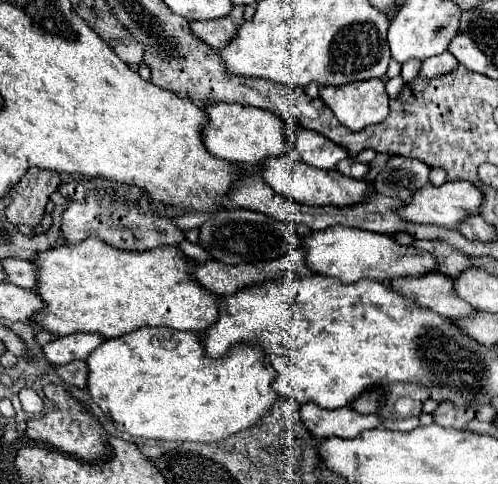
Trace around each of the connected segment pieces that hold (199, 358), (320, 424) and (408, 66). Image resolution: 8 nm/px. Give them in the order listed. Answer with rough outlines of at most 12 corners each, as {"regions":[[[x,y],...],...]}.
{"regions":[[[142,328],[88,358],[116,430],[214,442],[278,394],[268,358]],[[300,406],[304,426],[316,438],[354,438],[376,428],[378,416],[350,406],[324,410]],[[416,59],[402,64],[401,77],[410,83],[418,75],[421,62]]]}

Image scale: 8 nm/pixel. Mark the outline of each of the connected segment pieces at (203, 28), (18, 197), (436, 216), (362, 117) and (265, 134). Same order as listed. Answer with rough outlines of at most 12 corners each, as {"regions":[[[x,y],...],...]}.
{"regions":[[[242,6],[230,16],[190,22],[190,30],[220,50],[242,24]],[[30,168],[4,208],[12,224],[36,226],[62,184],[58,172]],[[468,182],[426,184],[398,208],[408,222],[456,228],[482,194]],[[382,80],[322,86],[320,98],[352,132],[388,116]],[[206,106],[202,142],[256,166],[290,148],[290,126],[254,106]]]}

